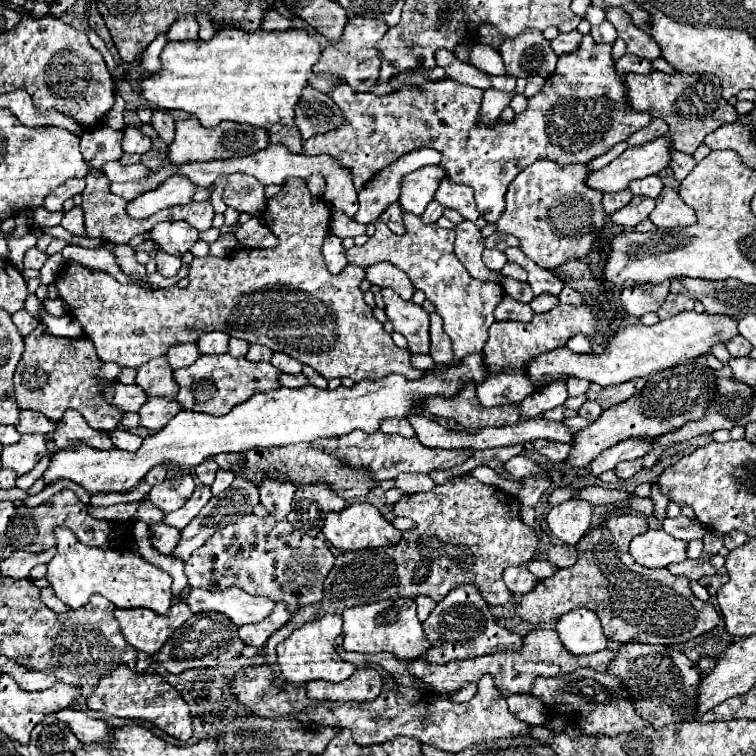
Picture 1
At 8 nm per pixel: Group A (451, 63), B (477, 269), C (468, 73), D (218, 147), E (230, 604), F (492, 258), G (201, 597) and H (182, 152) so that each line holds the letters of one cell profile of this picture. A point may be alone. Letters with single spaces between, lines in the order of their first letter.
A C
B
D H
E G
F

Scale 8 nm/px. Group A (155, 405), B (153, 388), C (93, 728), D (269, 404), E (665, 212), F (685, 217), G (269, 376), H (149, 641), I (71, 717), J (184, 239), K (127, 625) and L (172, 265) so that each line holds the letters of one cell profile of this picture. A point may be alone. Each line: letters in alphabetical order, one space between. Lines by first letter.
A
B
C I
D
E F
G
H K
J
L

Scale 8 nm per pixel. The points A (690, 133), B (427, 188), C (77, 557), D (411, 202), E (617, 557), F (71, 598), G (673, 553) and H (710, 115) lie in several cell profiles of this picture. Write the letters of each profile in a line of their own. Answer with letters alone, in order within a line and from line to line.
A H
B D
C F
E
G

